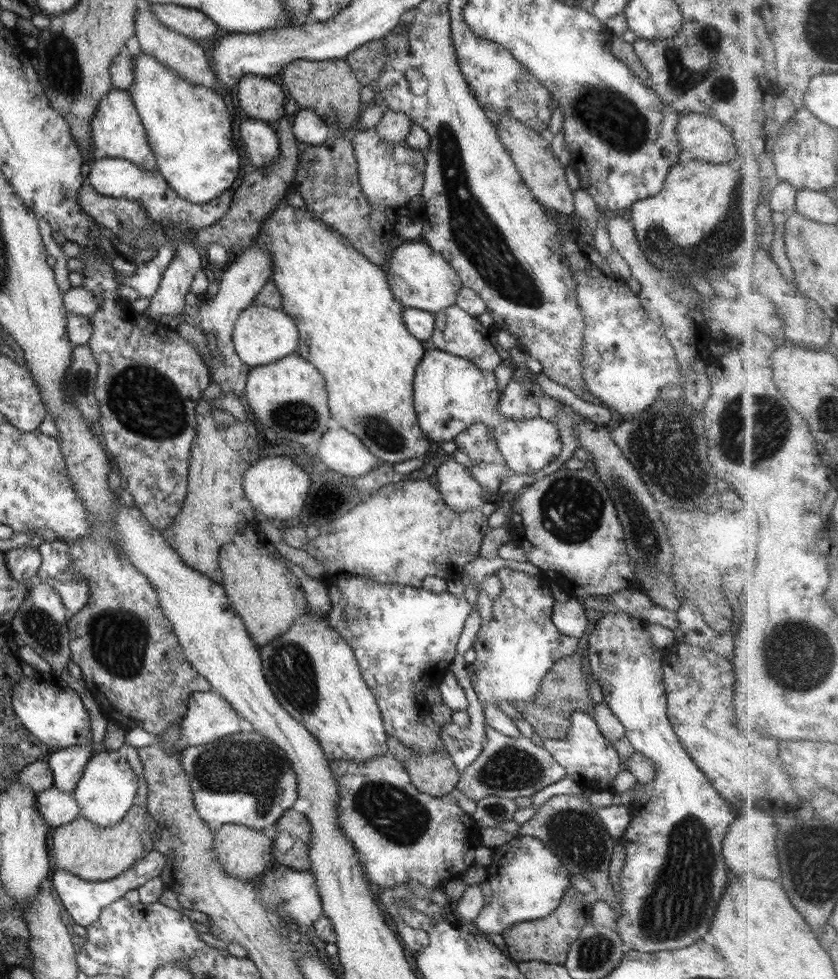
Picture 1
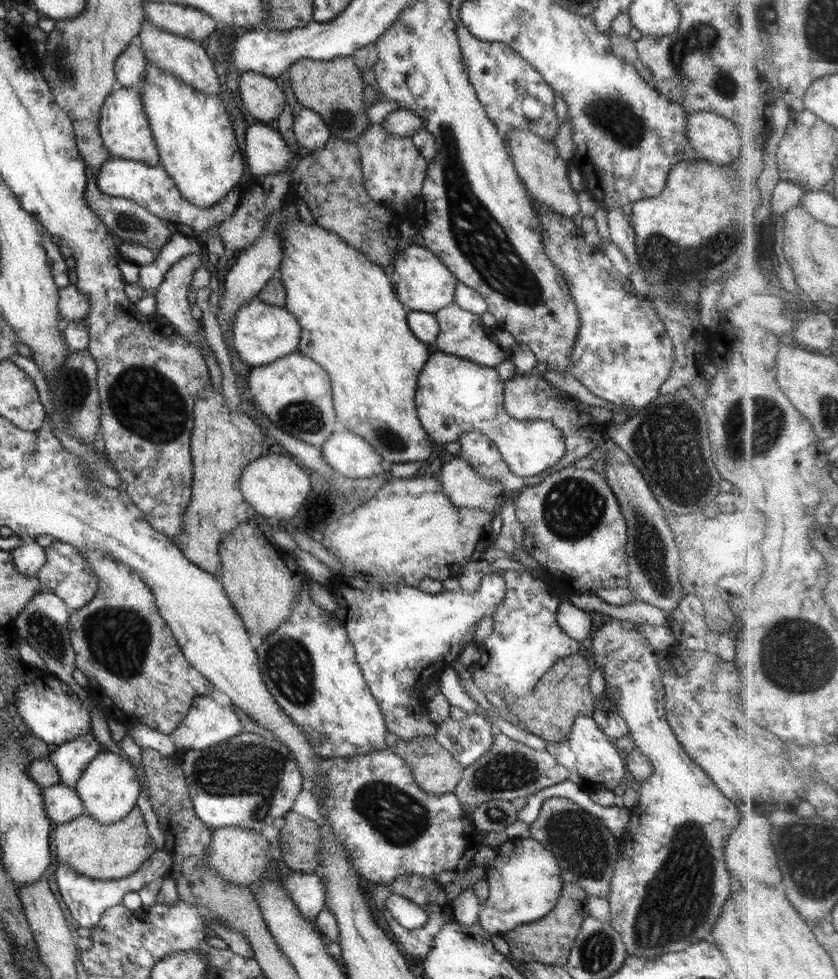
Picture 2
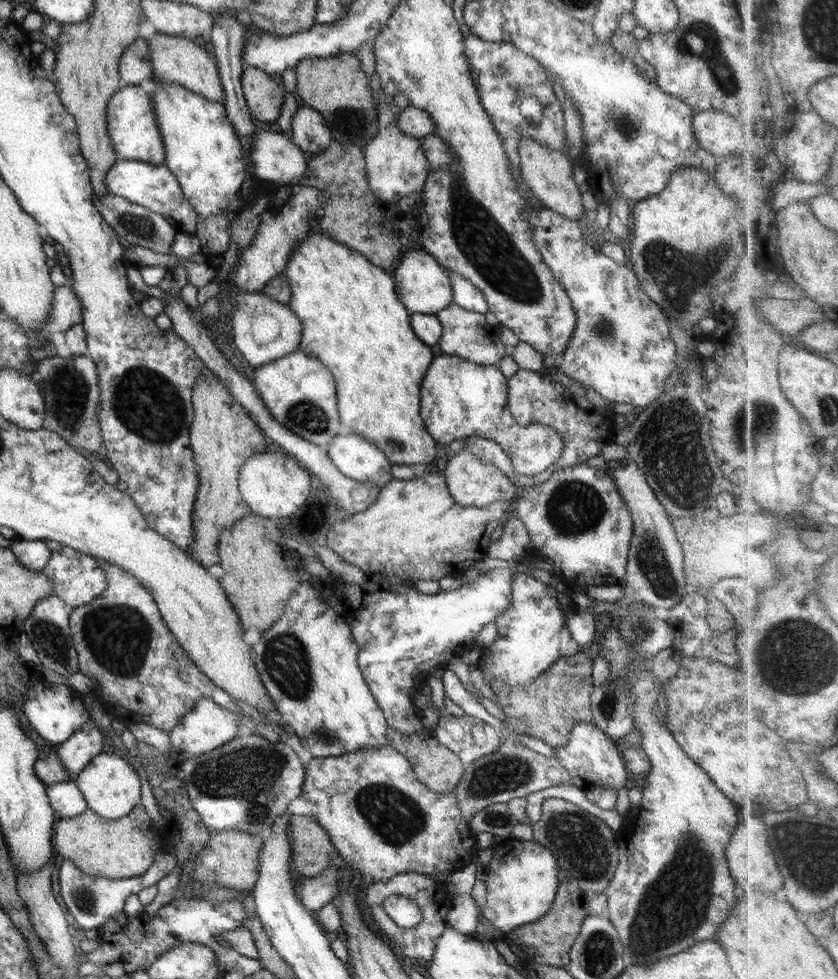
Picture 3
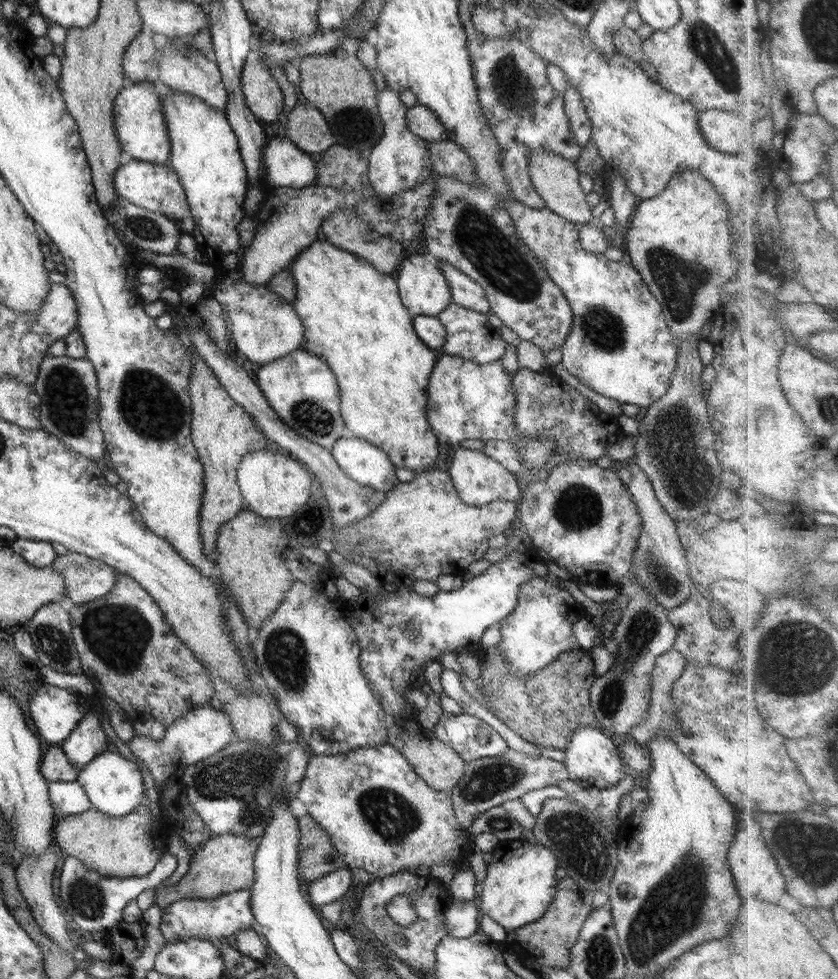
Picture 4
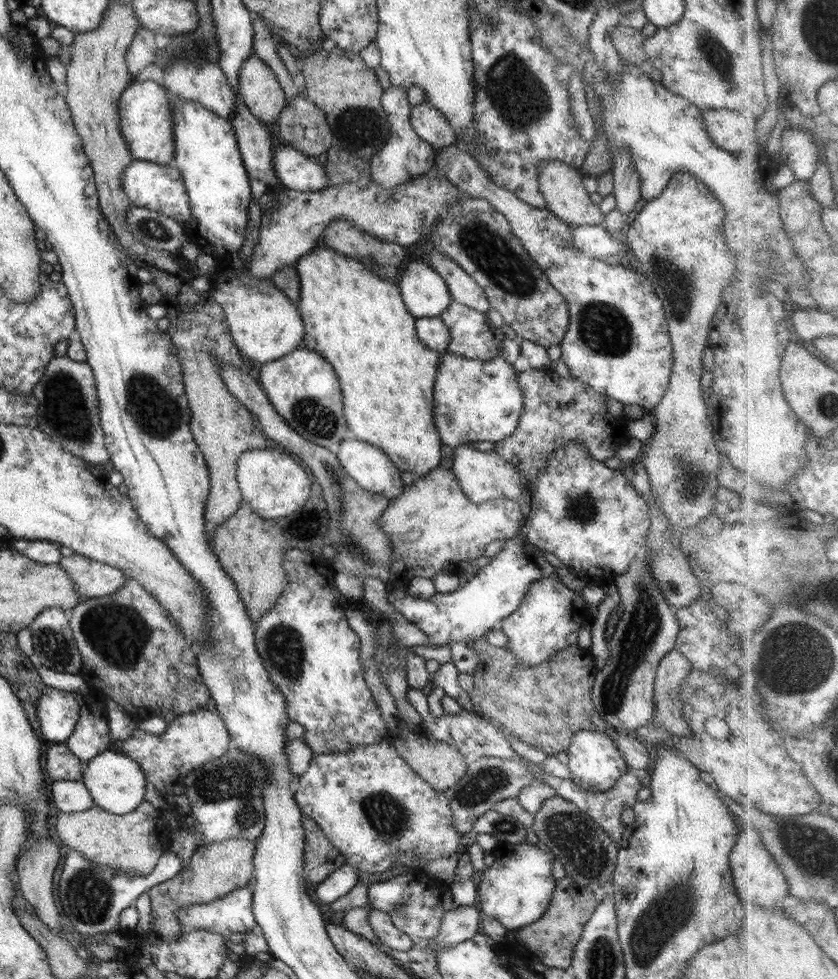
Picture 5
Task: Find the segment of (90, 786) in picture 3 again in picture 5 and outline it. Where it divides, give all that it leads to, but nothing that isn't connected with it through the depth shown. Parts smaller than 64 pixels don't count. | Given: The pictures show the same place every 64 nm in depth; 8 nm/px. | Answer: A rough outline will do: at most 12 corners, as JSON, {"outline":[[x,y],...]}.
{"outline":[[110,750],[84,764],[95,807],[132,813],[145,800],[138,762]]}

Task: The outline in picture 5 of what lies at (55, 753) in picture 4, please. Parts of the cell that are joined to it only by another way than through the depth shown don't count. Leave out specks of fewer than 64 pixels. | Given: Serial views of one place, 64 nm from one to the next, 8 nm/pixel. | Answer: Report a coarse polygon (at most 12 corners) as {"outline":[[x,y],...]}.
{"outline":[[66,744],[46,750],[46,774],[53,781],[81,781],[84,764]]}

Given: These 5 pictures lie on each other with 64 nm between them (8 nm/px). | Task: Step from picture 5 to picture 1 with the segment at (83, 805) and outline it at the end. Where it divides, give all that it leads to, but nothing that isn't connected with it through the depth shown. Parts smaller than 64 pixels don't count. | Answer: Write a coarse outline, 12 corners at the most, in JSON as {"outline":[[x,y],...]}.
{"outline":[[50,788],[36,793],[36,807],[48,826],[81,816],[72,793]]}

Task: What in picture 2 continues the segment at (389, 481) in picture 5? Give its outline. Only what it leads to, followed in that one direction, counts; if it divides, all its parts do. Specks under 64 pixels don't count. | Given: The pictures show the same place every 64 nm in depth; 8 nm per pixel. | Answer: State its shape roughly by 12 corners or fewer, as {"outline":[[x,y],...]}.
{"outline":[[352,432],[332,434],[320,449],[348,478],[390,471],[368,442]]}

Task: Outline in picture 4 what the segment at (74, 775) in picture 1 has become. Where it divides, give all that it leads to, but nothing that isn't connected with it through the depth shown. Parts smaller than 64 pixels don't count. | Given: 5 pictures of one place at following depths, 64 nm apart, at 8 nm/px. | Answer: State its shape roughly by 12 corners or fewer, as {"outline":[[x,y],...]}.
{"outline":[[90,710],[61,746],[80,771],[107,752],[109,737]]}

